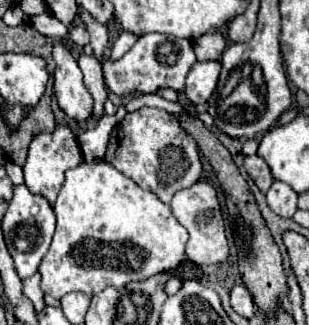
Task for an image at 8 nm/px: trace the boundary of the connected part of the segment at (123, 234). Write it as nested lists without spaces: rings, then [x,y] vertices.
[[[81,163],[65,173],[65,185],[53,205],[57,215],[57,231],[51,241],[47,255],[41,261],[41,289],[45,295],[61,299],[67,293],[81,291],[89,297],[97,295],[105,287],[125,287],[131,281],[145,279],[159,271],[173,271],[181,261],[187,259],[185,243],[187,231],[171,213],[171,205],[163,203],[151,191],[141,189],[111,163]]]

